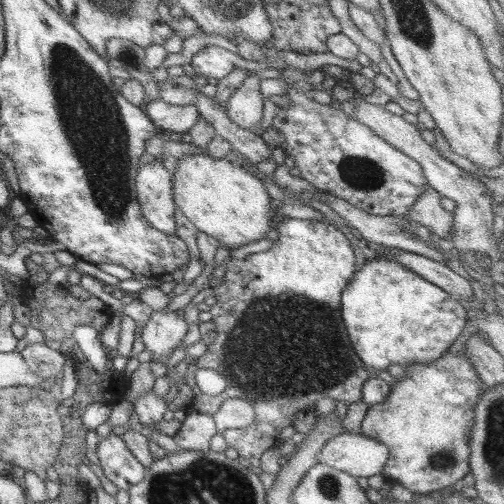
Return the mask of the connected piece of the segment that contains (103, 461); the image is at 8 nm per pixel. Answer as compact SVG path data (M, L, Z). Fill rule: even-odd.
M111 433L107 438L100 439L95 450L100 460L100 466L105 476L119 490L128 490L132 485L140 483L145 475L145 466L136 460L131 450L126 446L120 435Z

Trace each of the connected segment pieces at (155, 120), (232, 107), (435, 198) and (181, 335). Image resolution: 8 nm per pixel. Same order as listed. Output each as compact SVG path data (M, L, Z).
M160 99L146 102L143 112L161 134L188 133L198 123L196 106L174 106Z
M247 76L228 100L226 109L226 115L231 122L256 136L260 135L260 122L264 110L260 80L257 76Z
M428 185L422 196L412 204L407 217L414 223L426 226L428 230L440 238L451 236L453 214L444 210L440 200L443 198L434 192Z
M154 311L143 326L140 336L145 350L152 354L151 360L162 362L164 358L169 358L184 340L188 325L184 318L176 315L174 311Z

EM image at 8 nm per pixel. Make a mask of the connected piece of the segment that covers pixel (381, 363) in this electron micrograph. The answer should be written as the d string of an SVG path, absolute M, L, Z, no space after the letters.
M369 255L368 261L341 292L341 317L354 353L374 375L376 370L387 370L392 364L430 364L453 345L466 328L467 309L438 285L410 272L396 260Z

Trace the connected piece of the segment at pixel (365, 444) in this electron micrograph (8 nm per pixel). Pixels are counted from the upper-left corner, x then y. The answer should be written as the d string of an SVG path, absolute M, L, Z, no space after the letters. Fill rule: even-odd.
M342 432L333 436L318 453L320 464L336 468L354 478L381 474L389 448L362 433Z

